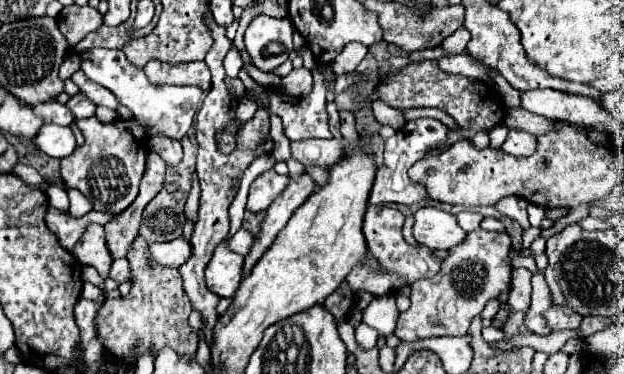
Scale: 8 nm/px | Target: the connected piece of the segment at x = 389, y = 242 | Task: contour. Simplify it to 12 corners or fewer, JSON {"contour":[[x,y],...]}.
{"contour":[[371,204],[363,234],[385,272],[358,264],[346,277],[354,292],[393,294],[401,282],[441,268],[429,248],[401,234],[405,216]]}

